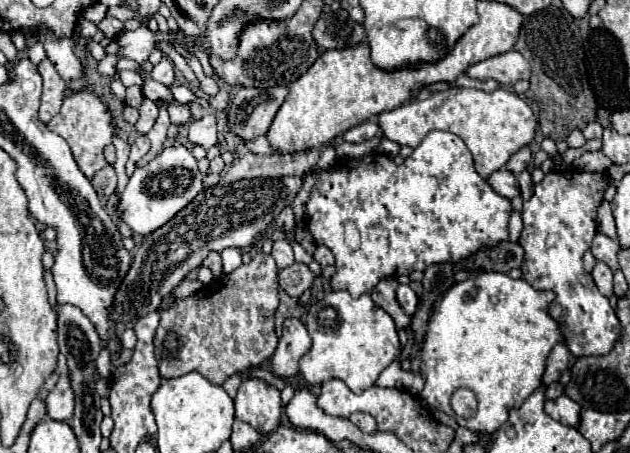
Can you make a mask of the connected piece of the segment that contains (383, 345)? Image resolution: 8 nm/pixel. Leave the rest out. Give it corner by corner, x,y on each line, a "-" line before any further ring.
329,291
321,301
311,305
305,325
313,345
299,359
299,369
309,385
337,377
353,393
361,393
377,381
381,371
391,365
401,351
391,315
375,305
371,293
353,299
347,291

